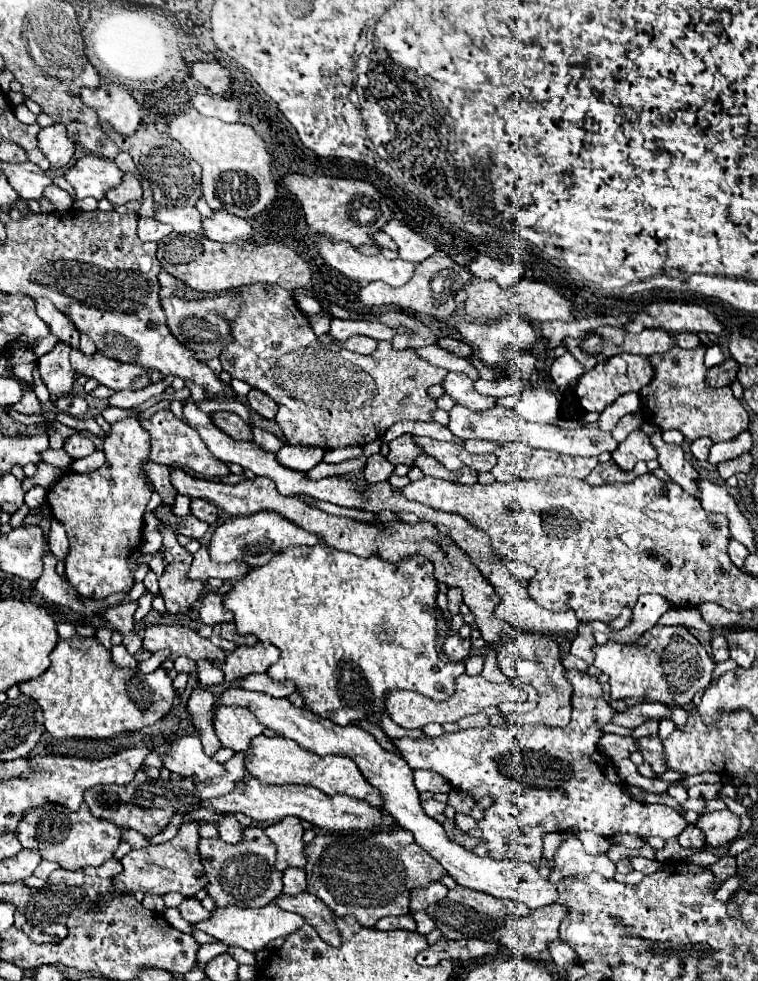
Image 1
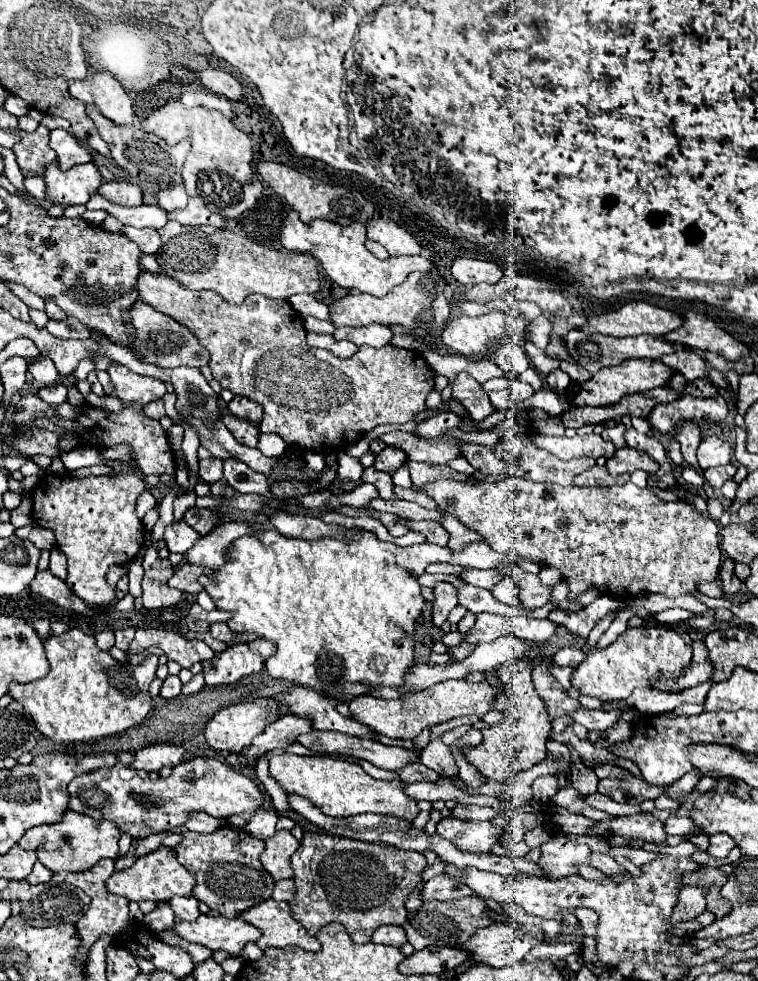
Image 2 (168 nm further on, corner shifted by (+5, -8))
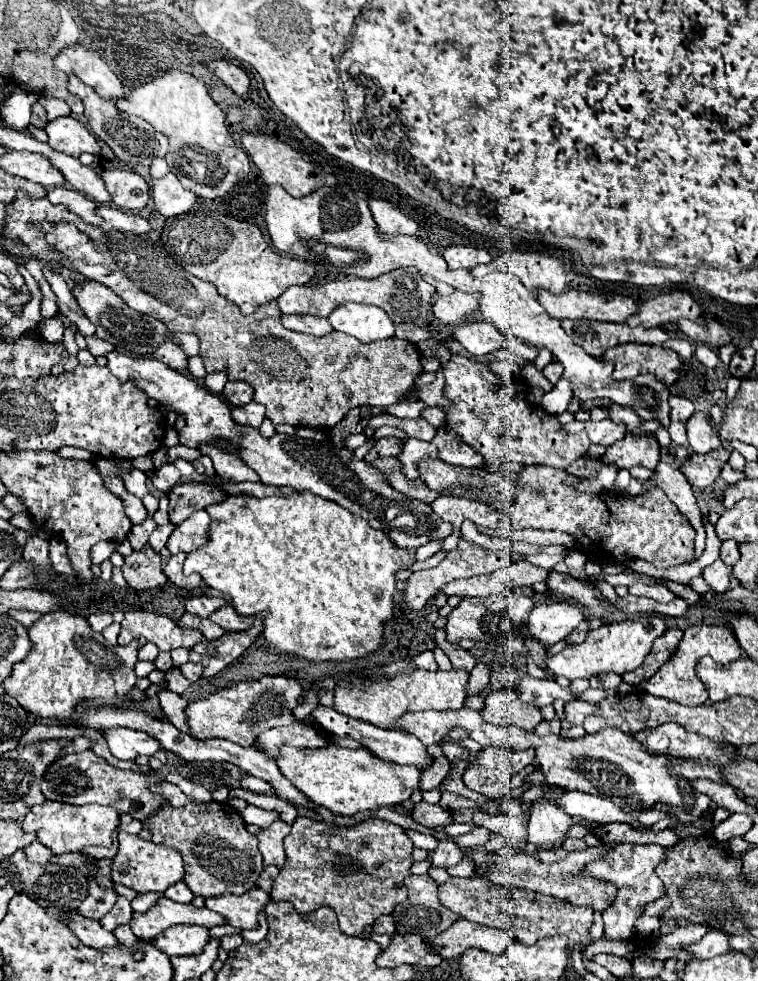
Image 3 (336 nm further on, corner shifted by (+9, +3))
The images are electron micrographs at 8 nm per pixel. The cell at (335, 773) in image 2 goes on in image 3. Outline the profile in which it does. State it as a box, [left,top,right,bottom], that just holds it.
[276,746,422,816]

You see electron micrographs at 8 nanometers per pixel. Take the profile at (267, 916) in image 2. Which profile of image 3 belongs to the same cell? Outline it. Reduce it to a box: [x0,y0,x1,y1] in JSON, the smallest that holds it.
[206,888,270,930]

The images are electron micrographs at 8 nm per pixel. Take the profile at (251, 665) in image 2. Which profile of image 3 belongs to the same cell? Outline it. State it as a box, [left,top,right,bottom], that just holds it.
[194,618,264,678]

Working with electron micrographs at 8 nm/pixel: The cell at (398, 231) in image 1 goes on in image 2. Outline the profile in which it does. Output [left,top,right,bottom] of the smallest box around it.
[368,217,422,257]

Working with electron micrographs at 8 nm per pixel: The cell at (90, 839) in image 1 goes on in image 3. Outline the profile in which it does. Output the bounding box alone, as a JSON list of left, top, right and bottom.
[22,802,118,854]

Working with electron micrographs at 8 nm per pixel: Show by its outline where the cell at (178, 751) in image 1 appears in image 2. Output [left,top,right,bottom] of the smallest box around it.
[134,745,186,773]

